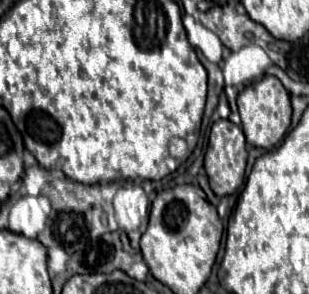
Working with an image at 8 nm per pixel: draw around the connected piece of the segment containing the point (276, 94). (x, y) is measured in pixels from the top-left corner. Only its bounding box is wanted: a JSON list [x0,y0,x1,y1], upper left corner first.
[237,76,291,150]

